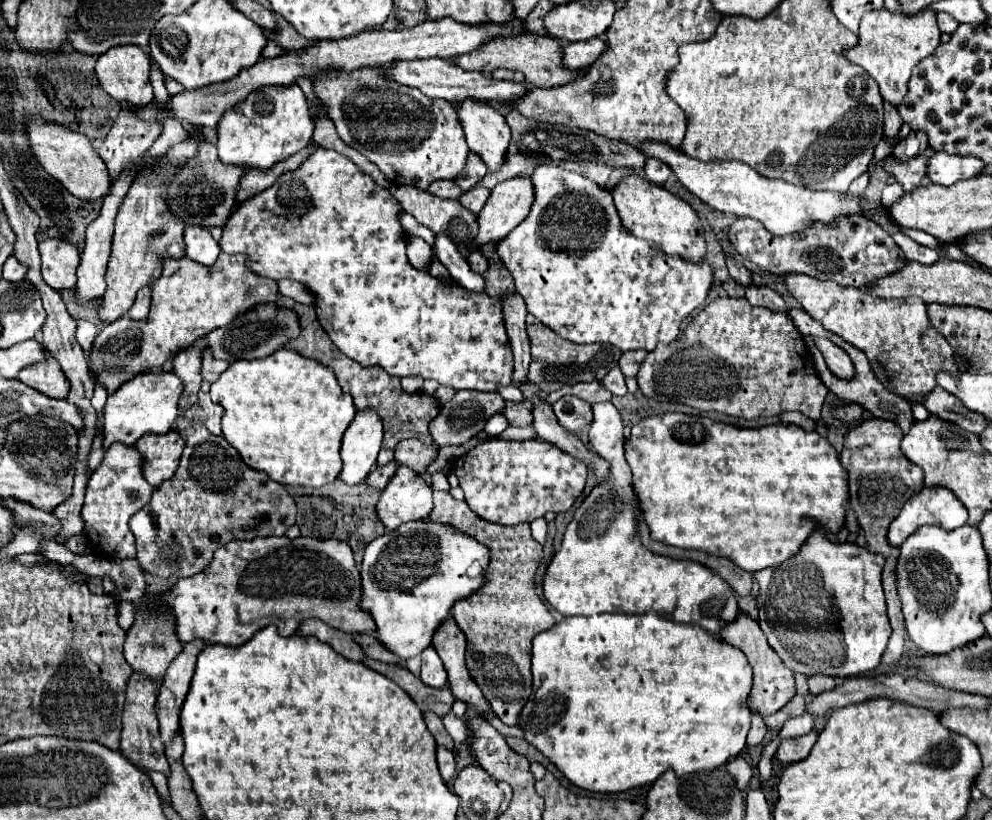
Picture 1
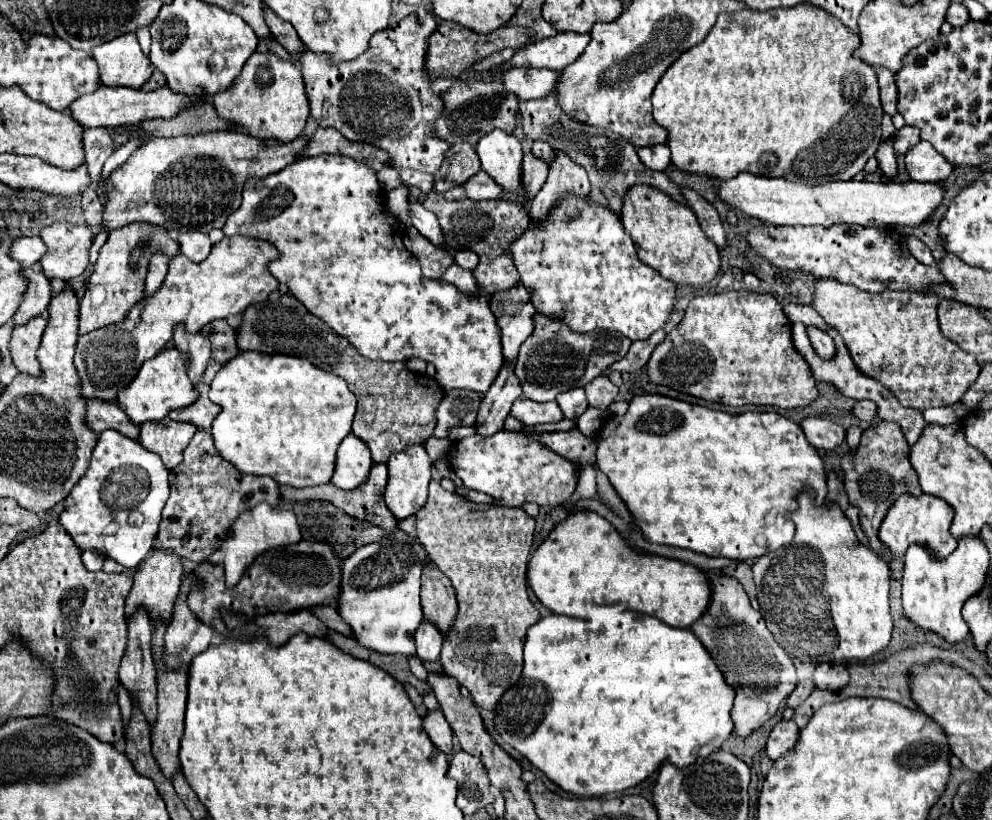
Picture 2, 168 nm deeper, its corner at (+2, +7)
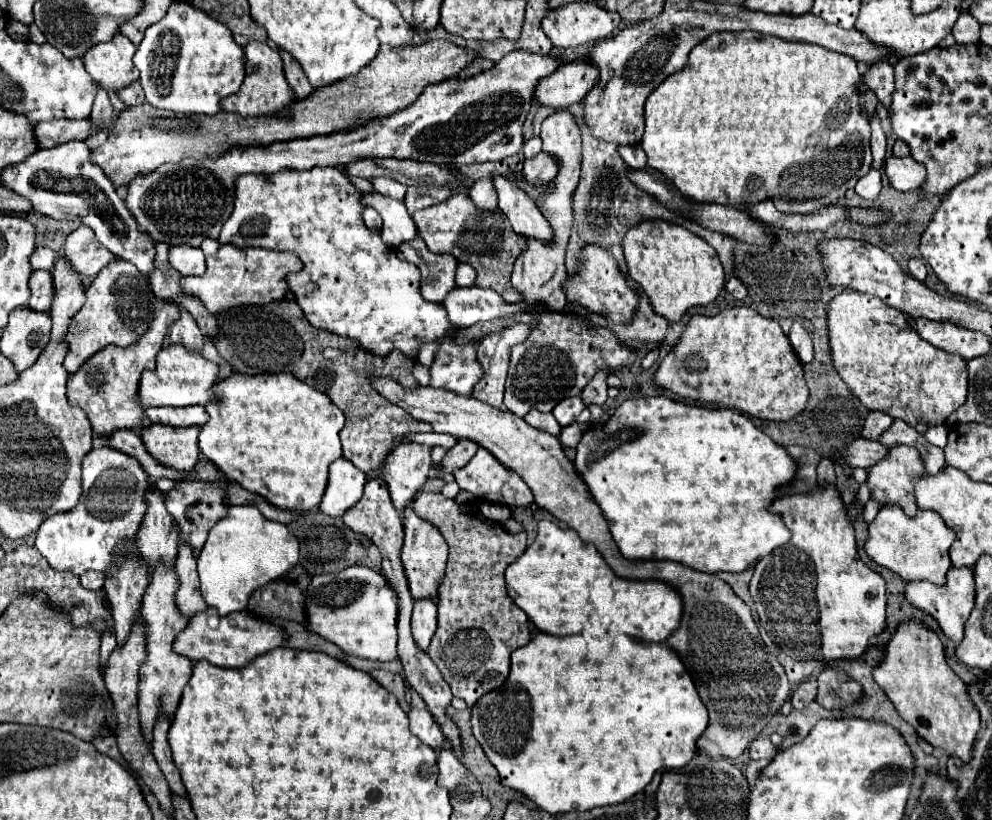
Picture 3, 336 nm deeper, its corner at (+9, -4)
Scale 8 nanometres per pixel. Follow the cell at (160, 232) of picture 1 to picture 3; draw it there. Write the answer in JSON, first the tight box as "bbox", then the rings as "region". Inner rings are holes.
{"bbox":[64,259,154,375],"region":[[[116,259],[116,263],[110,263],[96,275],[92,285],[86,289],[86,303],[84,307],[72,317],[70,327],[64,335],[68,343],[68,353],[64,359],[64,369],[68,375],[74,375],[84,361],[88,361],[98,351],[106,349],[108,345],[116,347],[130,347],[140,341],[140,335],[144,335],[154,319],[152,307],[154,293],[150,289],[150,283],[146,277],[140,277],[140,271],[124,261]]]}

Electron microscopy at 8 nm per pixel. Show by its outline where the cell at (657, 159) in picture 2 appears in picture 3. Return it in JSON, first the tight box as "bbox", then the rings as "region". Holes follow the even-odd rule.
{"bbox":[618,145,646,169],"region":[[[618,145],[618,153],[628,167],[632,167],[632,169],[646,167],[646,155],[640,145]]]}

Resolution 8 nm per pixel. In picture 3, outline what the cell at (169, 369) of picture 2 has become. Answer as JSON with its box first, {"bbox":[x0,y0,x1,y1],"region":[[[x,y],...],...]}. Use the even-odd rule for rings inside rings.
{"bbox":[140,343,218,407],"region":[[[172,343],[158,353],[156,371],[144,371],[140,381],[140,399],[144,407],[188,407],[206,405],[216,397],[214,385],[218,379],[218,365],[208,361],[202,353],[186,349],[182,343]]]}

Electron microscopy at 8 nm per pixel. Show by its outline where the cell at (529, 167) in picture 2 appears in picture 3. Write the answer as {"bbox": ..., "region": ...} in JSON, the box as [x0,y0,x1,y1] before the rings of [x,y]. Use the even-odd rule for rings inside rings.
{"bbox":[524,151,560,183],"region":[[[540,151],[536,157],[524,161],[524,179],[532,179],[532,183],[548,183],[548,179],[554,179],[560,171],[560,161],[546,153]]]}

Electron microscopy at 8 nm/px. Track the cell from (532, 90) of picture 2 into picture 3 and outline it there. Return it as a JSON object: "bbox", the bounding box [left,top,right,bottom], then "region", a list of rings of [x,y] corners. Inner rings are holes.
{"bbox":[534,59,600,109],"region":[[[588,59],[560,65],[552,75],[540,79],[534,97],[552,109],[564,109],[580,103],[598,83],[600,75]]]}

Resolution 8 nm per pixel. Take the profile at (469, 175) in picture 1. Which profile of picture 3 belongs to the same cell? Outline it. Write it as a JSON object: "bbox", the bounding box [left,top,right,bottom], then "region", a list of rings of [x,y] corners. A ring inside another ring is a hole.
{"bbox":[404,187,454,215],"region":[[[408,187],[406,197],[404,197],[404,205],[406,205],[408,213],[412,215],[418,209],[426,209],[430,205],[444,201],[452,193],[454,191],[448,187]]]}

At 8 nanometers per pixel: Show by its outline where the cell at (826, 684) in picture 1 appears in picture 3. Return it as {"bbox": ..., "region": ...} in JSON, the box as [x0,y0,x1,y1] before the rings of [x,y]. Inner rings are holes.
{"bbox":[816,667,862,709],"region":[[[828,667],[818,675],[816,701],[824,709],[842,709],[858,703],[860,699],[862,699],[862,687],[848,673]]]}

